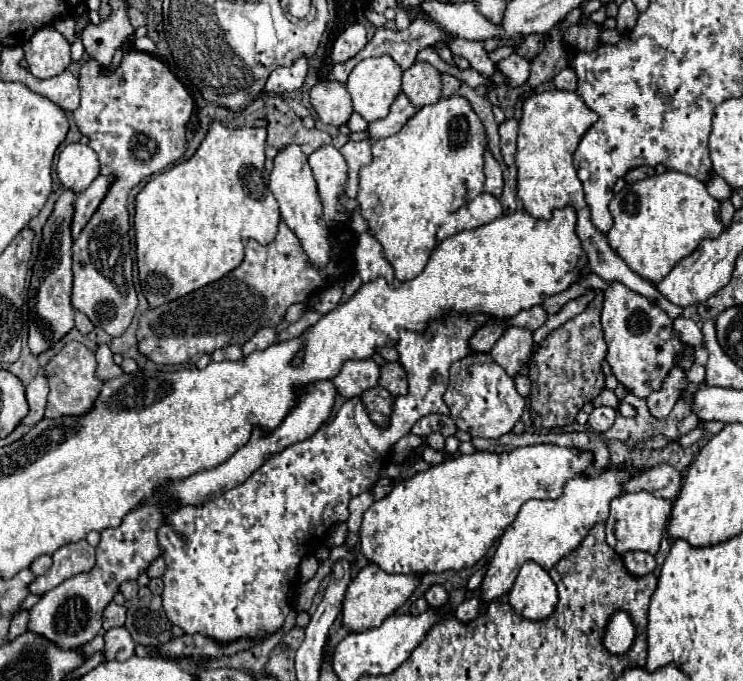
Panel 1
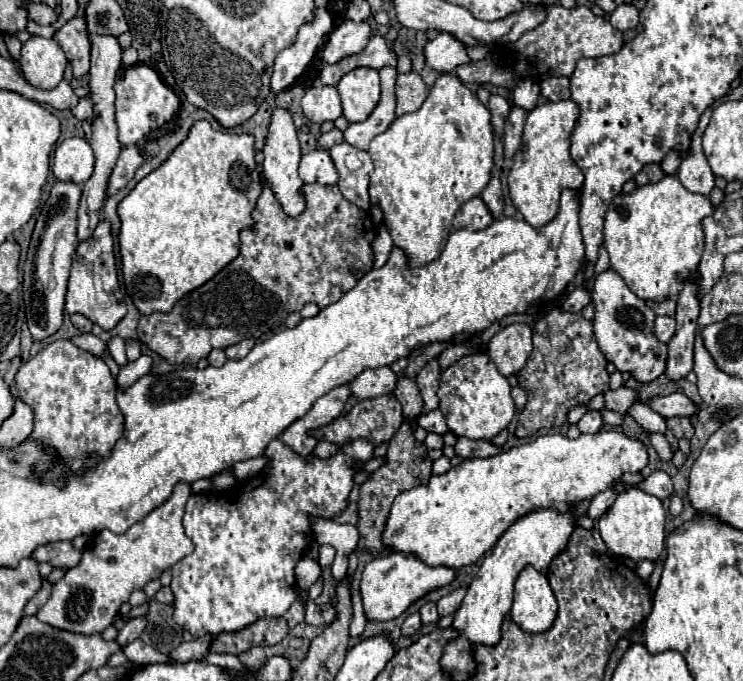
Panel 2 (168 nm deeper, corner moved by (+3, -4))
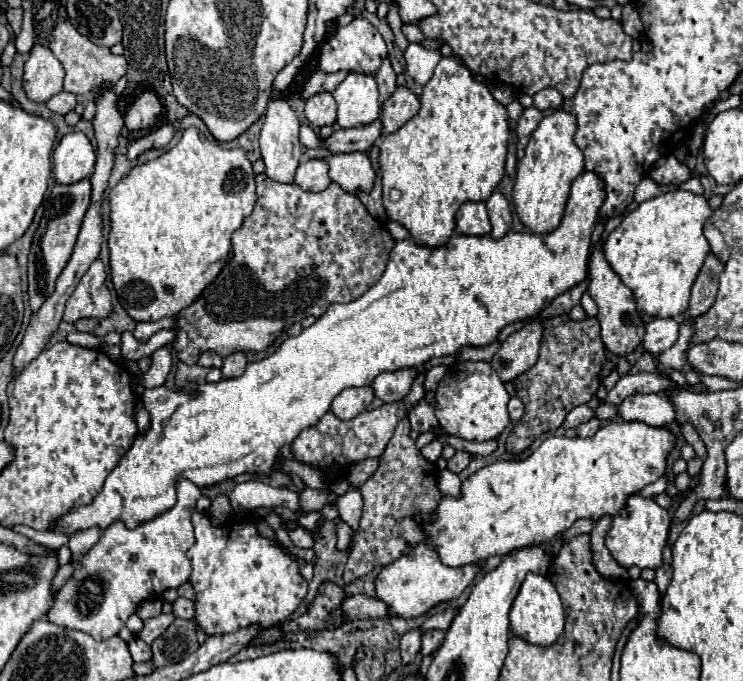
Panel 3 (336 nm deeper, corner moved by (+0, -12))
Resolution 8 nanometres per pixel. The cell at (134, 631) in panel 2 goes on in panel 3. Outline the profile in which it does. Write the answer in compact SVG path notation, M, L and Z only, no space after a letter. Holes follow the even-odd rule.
M170 612L170 614L160 614L160 616L156 616L156 618L150 618L150 620L146 620L144 622L144 630L138 634L146 644L152 644L160 634L164 634L166 632L166 628L174 622L174 614Z

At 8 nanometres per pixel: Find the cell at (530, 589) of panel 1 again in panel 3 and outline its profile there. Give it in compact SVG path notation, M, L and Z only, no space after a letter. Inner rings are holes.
M530 572L526 576L526 580L522 582L516 600L512 602L512 608L510 608L510 630L516 636L520 636L526 642L530 642L530 644L550 646L562 634L564 618L566 618L564 616L564 608L562 608L562 602L560 602L560 596L558 596L554 584L546 576Z

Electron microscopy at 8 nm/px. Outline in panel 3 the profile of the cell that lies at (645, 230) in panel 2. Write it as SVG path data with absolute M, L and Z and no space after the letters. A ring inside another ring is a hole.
M670 190L642 202L610 232L604 244L606 260L632 290L638 312L656 318L676 318L686 312L690 288L710 252L710 244L704 236L704 222L710 214L712 210L704 196L686 190Z

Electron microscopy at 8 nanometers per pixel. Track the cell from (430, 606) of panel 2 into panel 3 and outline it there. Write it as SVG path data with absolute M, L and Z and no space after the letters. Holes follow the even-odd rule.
M428 630L428 632L422 636L422 650L420 650L420 654L422 654L422 656L434 654L434 652L440 648L442 640L444 640L444 632L442 632L442 630Z

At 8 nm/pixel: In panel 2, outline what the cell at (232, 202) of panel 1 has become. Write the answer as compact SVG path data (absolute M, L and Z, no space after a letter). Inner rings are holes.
M199 120L193 124L193 128L189 130L189 136L185 138L185 142L181 146L177 146L173 150L173 154L149 176L145 176L131 192L129 196L125 196L119 204L119 218L121 218L121 236L119 236L119 246L121 246L121 260L123 260L123 276L125 276L125 288L129 292L129 296L133 298L135 306L139 308L141 314L153 314L153 312L169 312L173 308L173 304L177 300L181 300L185 294L189 294L191 290L203 286L207 280L211 280L217 272L221 272L221 268L225 268L225 264L233 262L239 256L239 232L245 228L253 228L255 220L251 216L253 208L257 206L257 200L261 196L261 188L263 188L263 180L261 176L255 172L255 138L249 134L225 134L219 130L213 130L211 124L207 120Z

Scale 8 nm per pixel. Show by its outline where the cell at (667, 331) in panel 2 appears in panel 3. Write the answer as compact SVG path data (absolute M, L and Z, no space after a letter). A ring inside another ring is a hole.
M654 318L646 324L642 346L652 354L666 352L678 338L678 322L672 318Z

